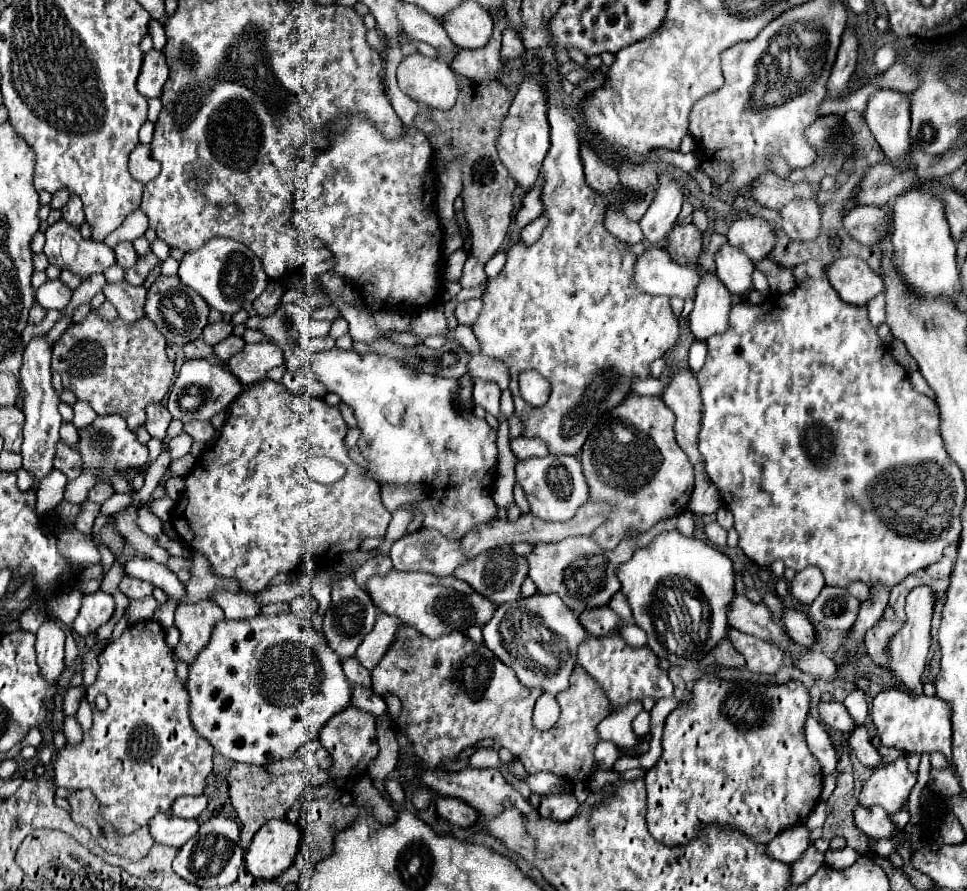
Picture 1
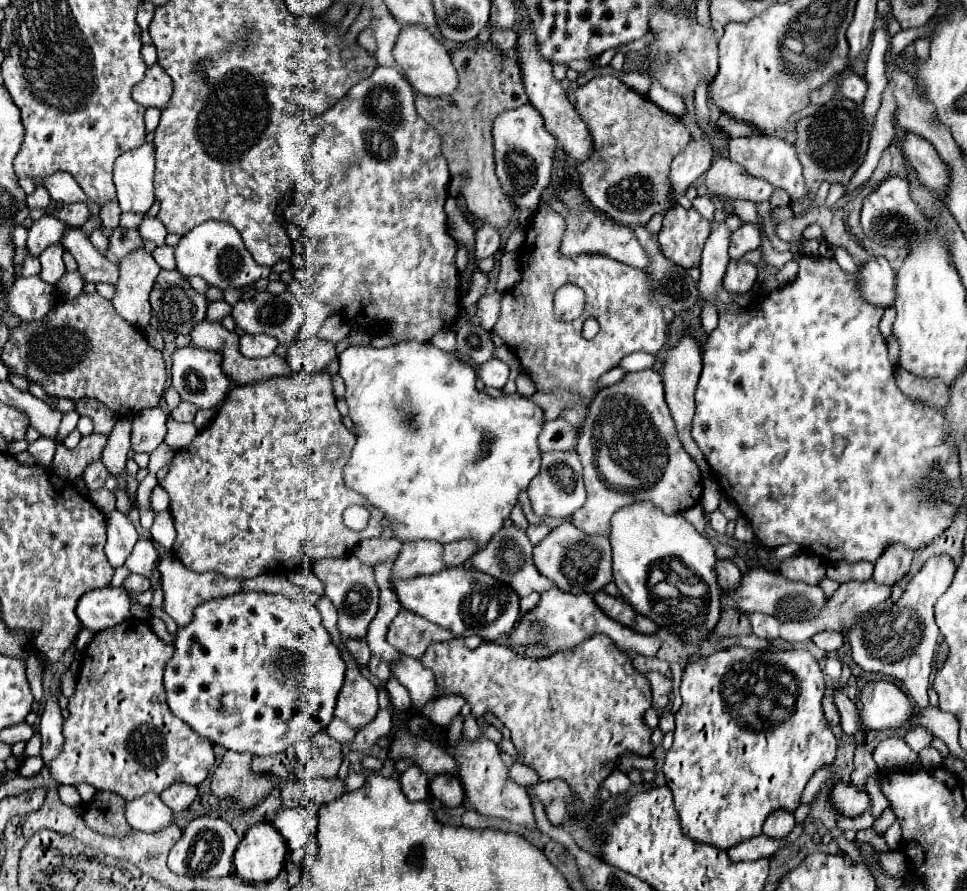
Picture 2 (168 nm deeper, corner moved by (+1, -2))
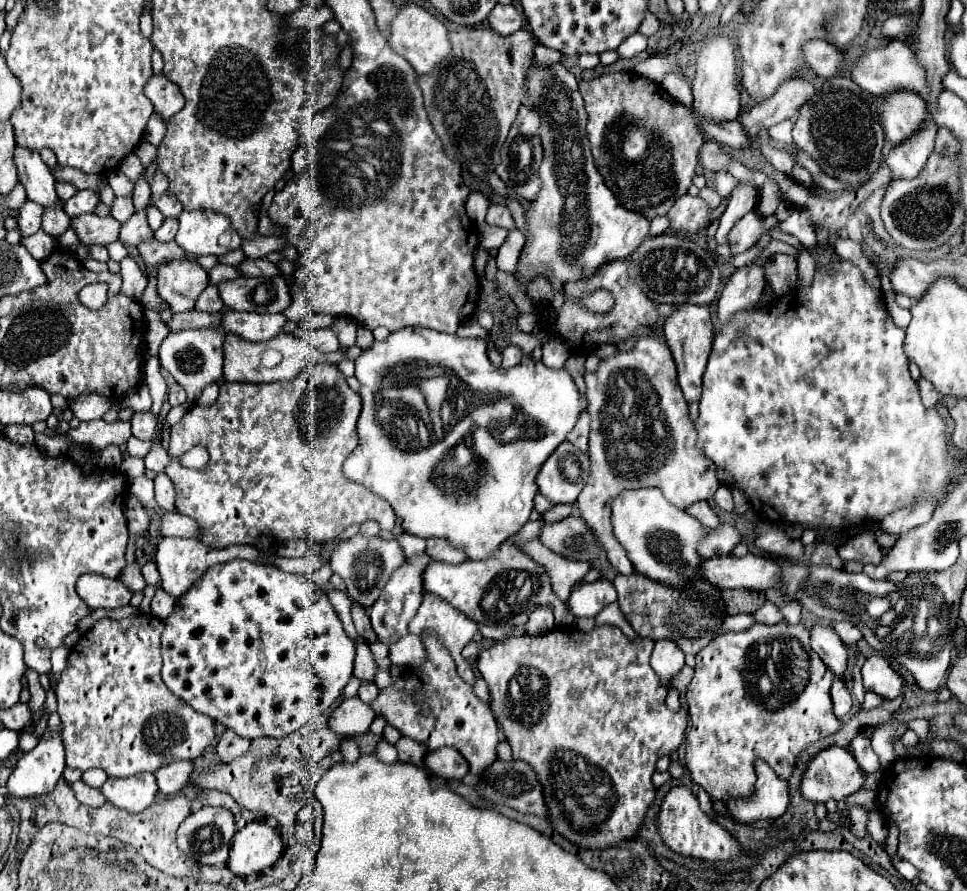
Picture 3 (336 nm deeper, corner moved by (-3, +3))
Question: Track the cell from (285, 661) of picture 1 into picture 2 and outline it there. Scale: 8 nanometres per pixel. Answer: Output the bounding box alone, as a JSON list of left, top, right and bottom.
[164,592,346,756]

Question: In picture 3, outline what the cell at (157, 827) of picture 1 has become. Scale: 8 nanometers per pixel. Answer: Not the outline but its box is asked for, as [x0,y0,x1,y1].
[102,773,158,813]

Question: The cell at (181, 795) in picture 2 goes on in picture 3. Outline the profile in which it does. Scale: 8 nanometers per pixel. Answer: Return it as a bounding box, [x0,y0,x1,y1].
[156,761,194,797]

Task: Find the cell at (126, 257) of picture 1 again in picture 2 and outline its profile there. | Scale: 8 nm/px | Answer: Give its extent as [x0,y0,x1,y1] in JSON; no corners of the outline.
[100,202,120,228]

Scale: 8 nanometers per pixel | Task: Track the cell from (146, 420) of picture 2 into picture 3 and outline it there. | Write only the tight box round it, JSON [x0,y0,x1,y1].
[132,411,160,441]

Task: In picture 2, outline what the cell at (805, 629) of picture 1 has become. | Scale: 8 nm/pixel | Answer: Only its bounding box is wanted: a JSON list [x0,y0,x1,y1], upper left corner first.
[814,630,844,652]

